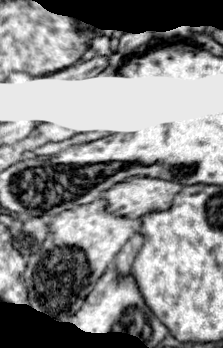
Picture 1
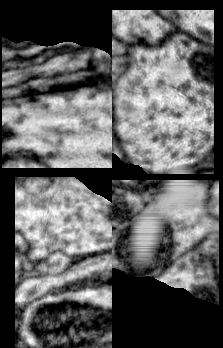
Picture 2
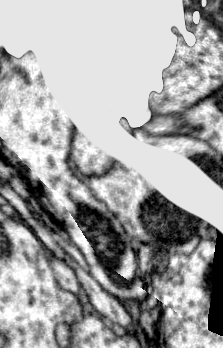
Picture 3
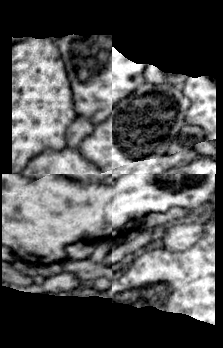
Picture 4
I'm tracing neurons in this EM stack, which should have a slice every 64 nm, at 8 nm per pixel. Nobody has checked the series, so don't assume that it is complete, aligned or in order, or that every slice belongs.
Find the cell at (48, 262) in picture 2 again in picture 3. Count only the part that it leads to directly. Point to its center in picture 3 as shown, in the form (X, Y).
(66, 277)

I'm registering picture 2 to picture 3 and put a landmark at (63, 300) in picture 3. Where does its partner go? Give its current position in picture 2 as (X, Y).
(43, 255)

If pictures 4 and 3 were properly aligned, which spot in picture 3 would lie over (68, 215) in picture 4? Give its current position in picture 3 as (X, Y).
(35, 135)

